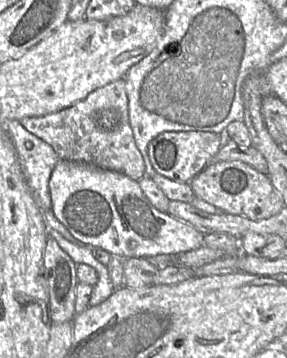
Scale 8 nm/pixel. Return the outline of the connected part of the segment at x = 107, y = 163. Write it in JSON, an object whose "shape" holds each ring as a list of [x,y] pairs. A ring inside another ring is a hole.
{"shape":[[[120,78],[91,92],[86,98],[61,111],[40,117],[25,117],[20,124],[30,133],[49,144],[61,160],[82,162],[93,166],[122,173],[132,180],[139,181],[145,176],[145,164],[138,150],[129,122],[126,81]]]}

